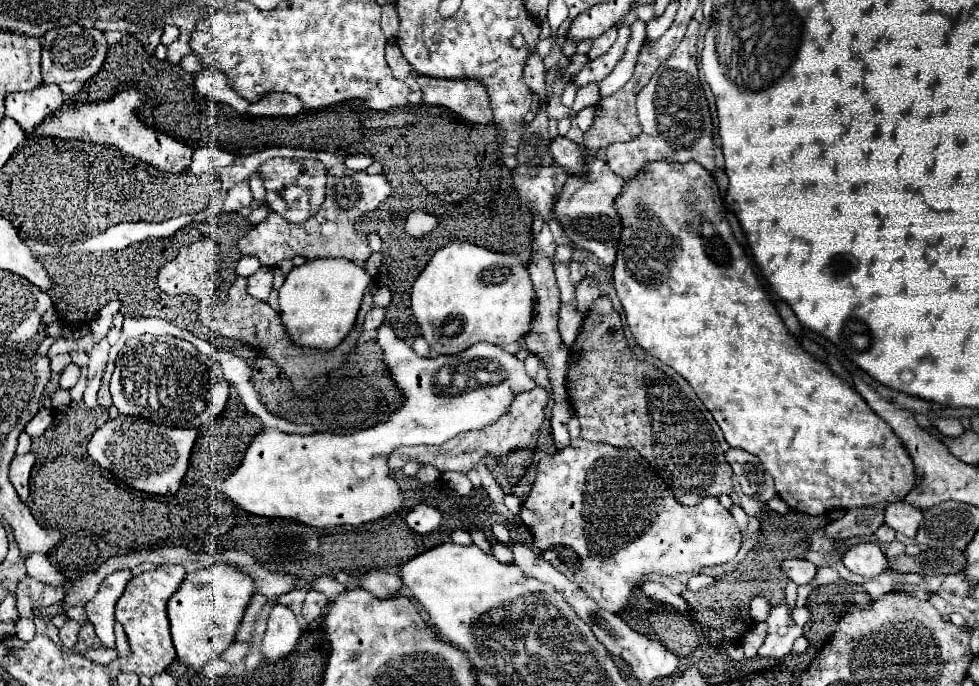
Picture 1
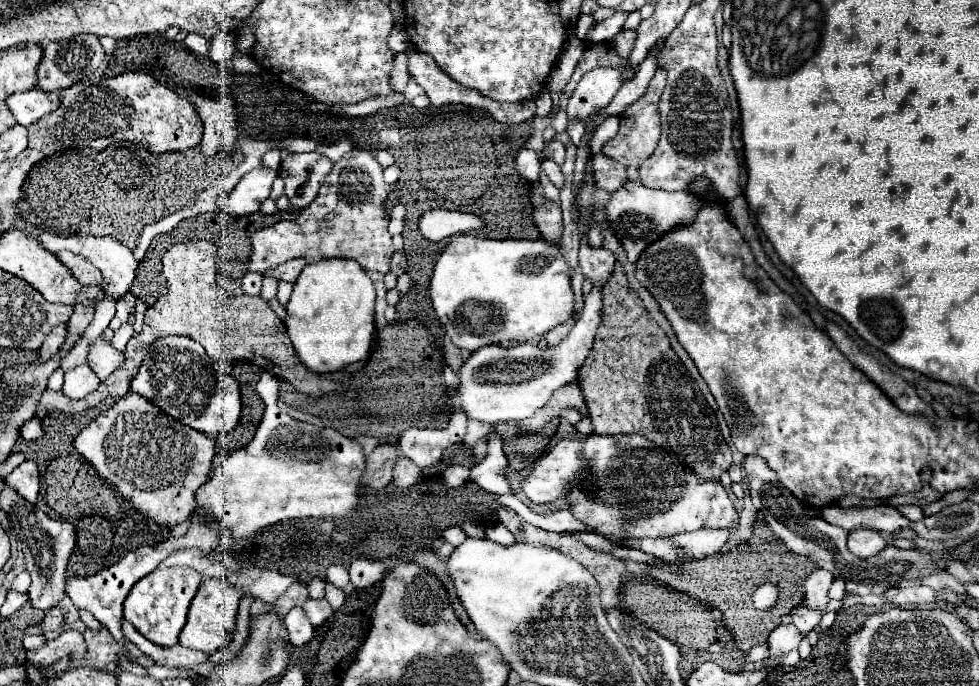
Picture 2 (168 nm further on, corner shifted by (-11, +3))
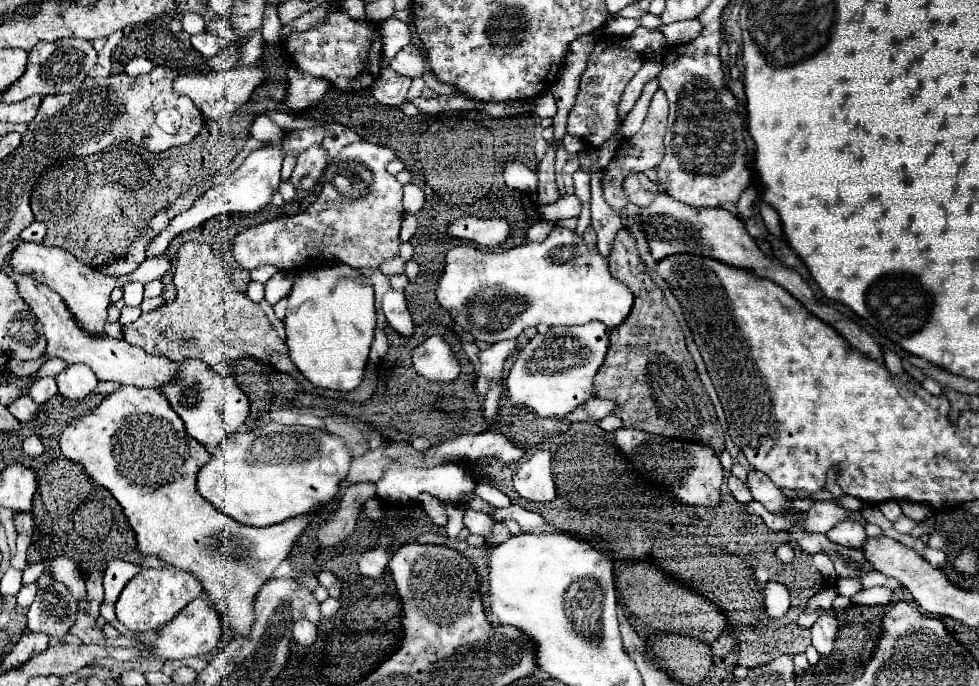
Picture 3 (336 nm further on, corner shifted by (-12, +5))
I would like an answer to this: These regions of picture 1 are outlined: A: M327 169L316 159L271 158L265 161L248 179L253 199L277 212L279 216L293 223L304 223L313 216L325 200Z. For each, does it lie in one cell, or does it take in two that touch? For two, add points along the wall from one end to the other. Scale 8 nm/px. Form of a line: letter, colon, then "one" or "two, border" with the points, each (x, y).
A: two, border (259, 171), (258, 173), (262, 178), (265, 189), (264, 202)

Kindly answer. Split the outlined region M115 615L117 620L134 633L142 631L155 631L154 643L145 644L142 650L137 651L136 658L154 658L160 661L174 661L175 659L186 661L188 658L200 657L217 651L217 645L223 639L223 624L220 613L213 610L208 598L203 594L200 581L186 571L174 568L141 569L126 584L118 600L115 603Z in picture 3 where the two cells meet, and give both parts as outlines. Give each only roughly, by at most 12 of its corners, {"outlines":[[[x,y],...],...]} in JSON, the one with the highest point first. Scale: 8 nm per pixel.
{"outlines":[[[174,568],[141,569],[115,603],[134,633],[171,622],[203,594]],[[200,594],[136,658],[186,661],[217,651],[220,613]]]}

